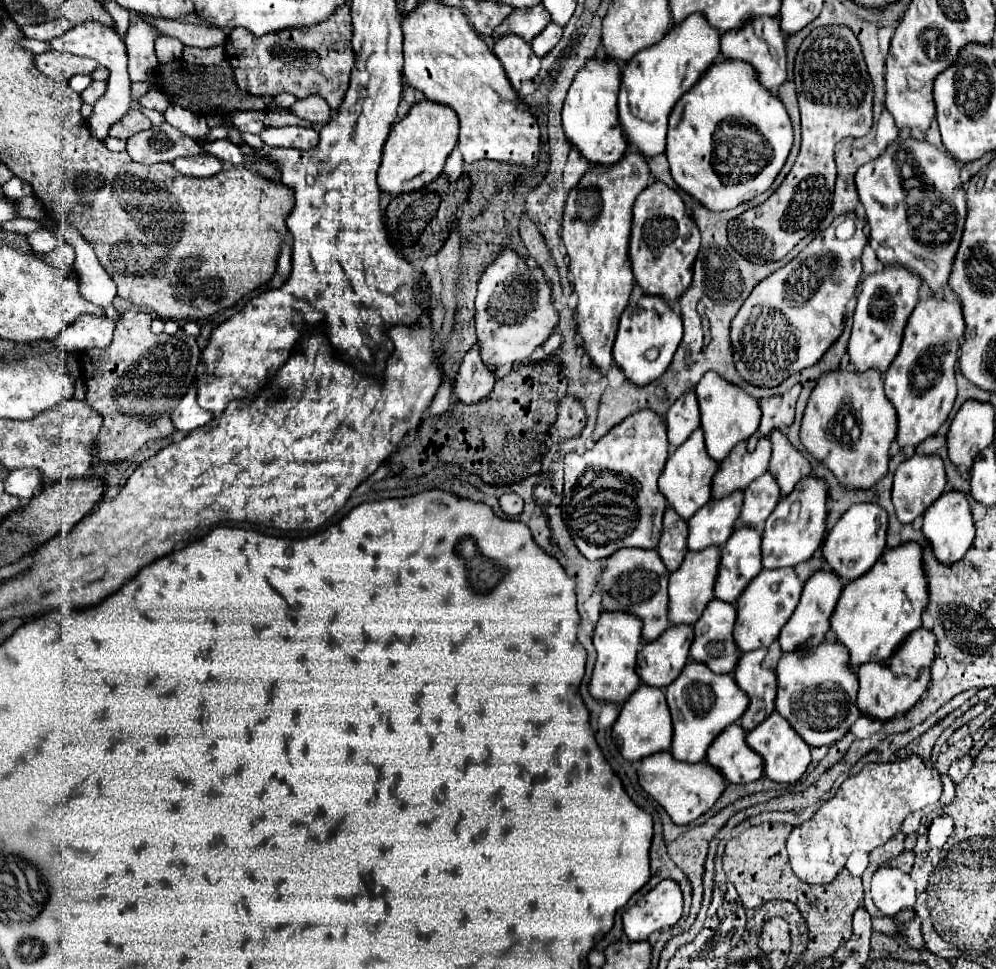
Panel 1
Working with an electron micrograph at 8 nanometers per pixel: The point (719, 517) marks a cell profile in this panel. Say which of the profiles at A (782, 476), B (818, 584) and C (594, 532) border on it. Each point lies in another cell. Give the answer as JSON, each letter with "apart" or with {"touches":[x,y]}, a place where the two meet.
{"A":"apart","B":"apart","C":"apart"}

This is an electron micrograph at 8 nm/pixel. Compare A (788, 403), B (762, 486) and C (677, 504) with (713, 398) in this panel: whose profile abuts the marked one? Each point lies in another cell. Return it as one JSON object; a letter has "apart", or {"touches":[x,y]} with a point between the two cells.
{"A":{"touches":[759,421]},"B":"apart","C":{"touches":[705,446]}}

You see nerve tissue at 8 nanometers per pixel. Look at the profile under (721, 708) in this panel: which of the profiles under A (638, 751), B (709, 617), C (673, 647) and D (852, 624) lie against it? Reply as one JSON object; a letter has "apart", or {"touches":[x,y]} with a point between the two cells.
{"A":{"touches":[671,718]},"B":{"touches":[708,668]},"C":{"touches":[678,674]},"D":"apart"}

